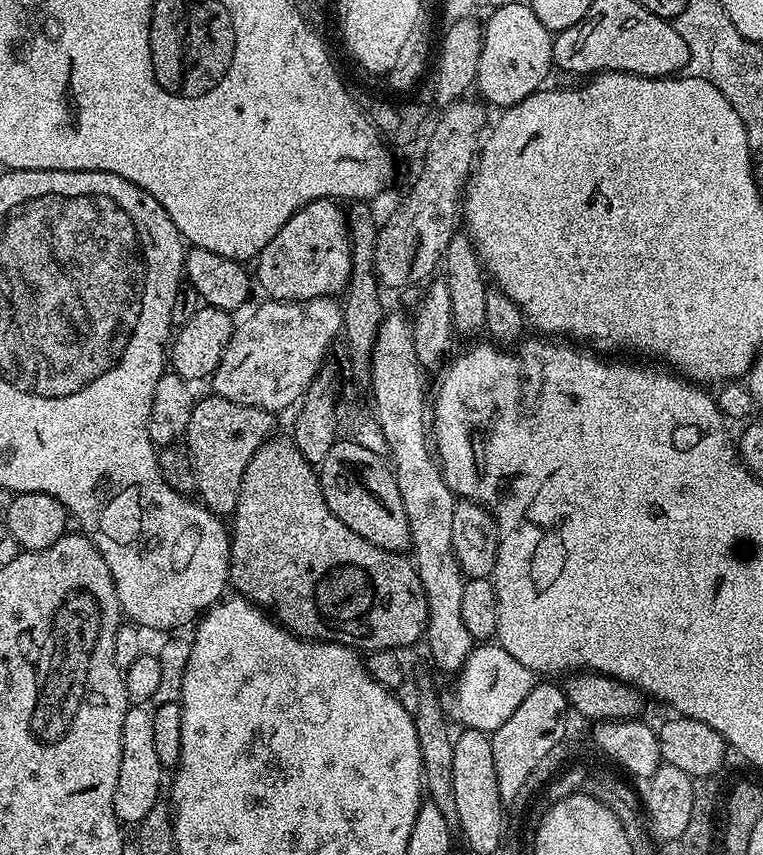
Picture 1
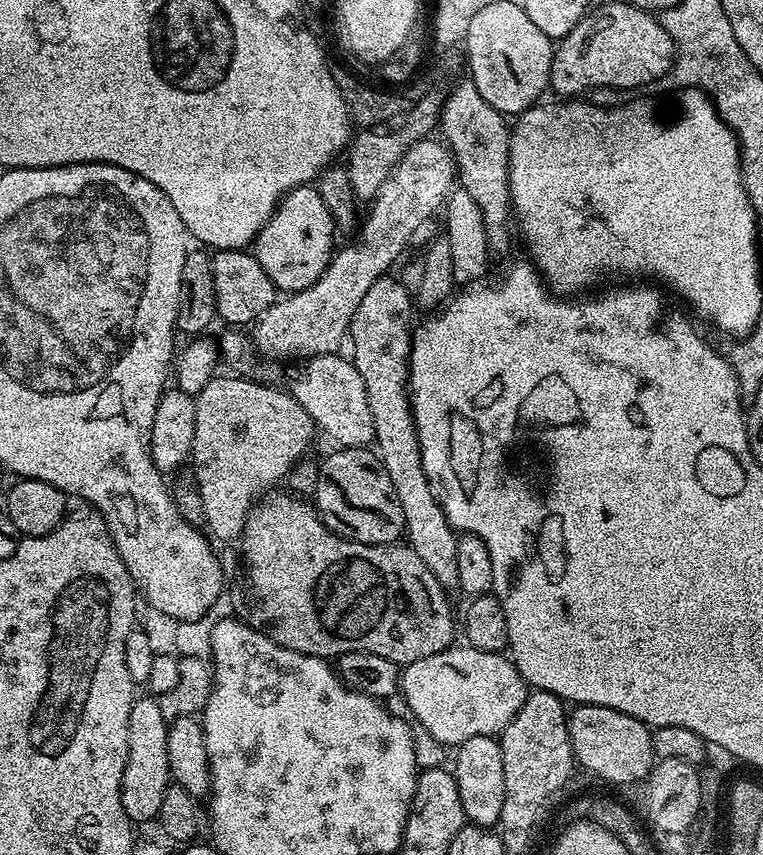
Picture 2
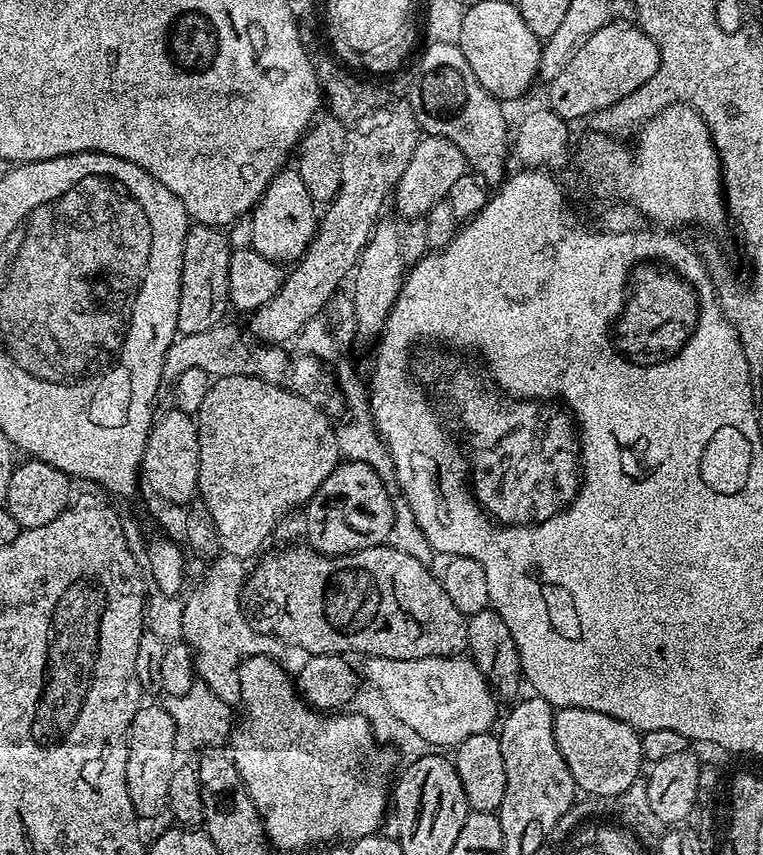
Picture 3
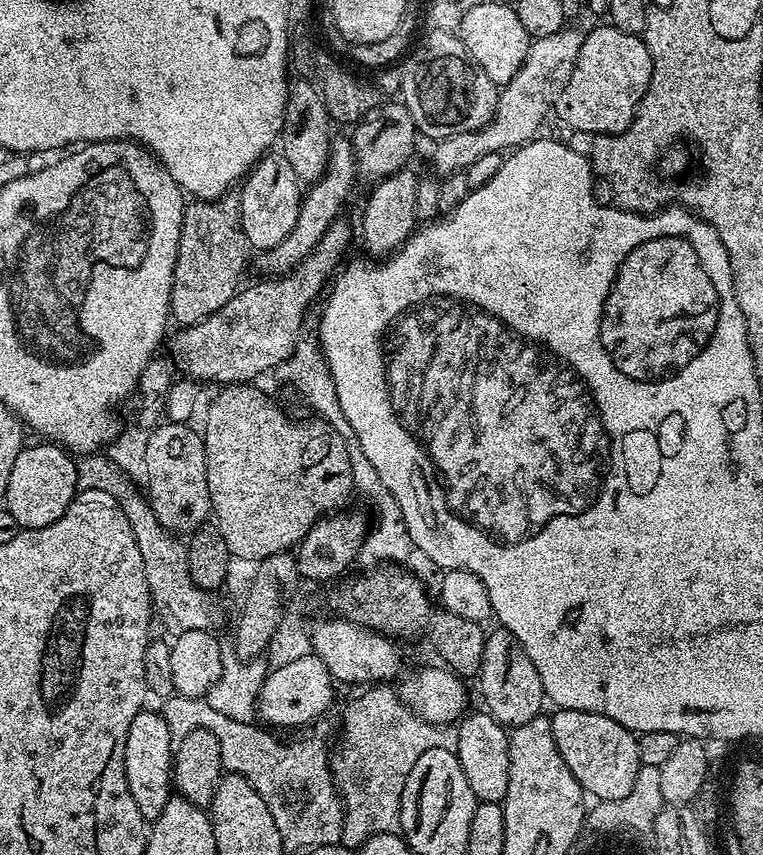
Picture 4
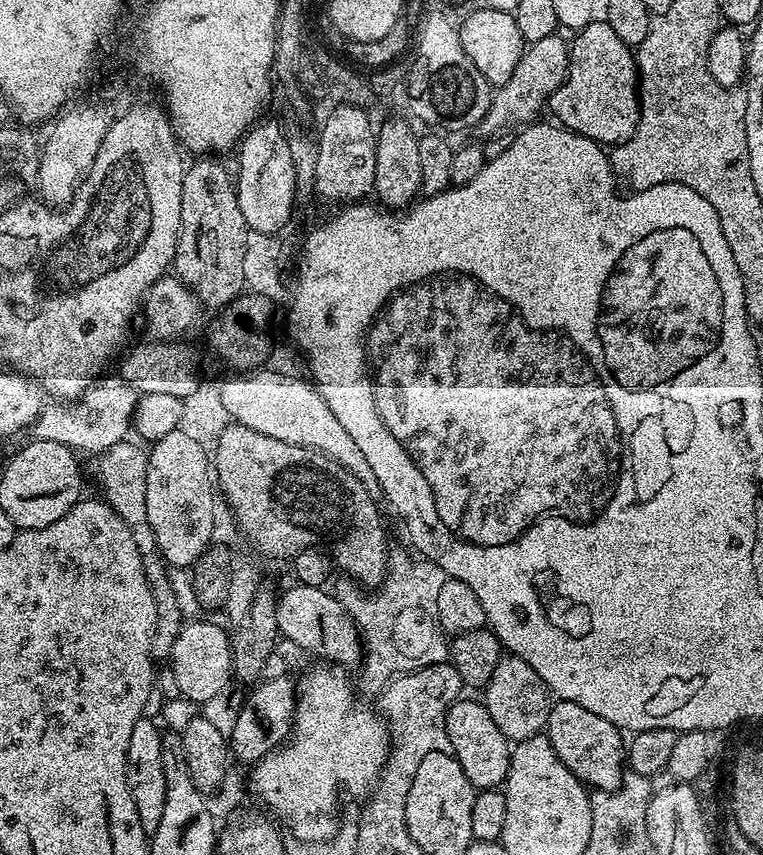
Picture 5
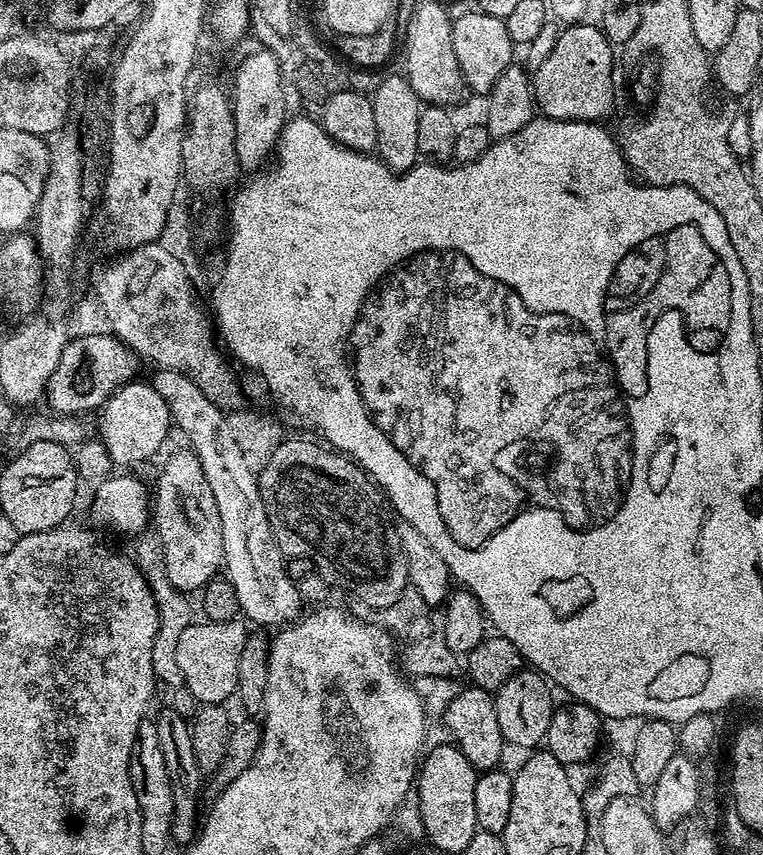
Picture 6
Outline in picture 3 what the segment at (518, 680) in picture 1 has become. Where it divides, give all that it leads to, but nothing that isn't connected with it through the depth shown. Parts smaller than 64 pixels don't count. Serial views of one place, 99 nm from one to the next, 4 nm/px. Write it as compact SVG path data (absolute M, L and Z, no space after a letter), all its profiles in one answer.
M369 657L365 664L362 672L367 683L383 694L390 710L394 711L394 716L400 722L405 722L406 726L414 730L431 747L459 747L466 738L489 732L497 723L498 698L495 691L475 661L467 657Z

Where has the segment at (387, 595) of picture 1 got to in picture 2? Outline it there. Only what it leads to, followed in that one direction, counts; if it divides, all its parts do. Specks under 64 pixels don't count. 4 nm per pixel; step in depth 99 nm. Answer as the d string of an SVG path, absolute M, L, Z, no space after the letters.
M282 490L273 491L271 494L265 495L263 499L257 503L256 507L252 509L251 514L246 518L246 526L244 527L243 534L240 535L238 541L238 547L241 548L241 552L238 552L238 560L242 565L244 564L244 576L248 580L236 580L232 584L232 608L237 617L243 620L244 623L252 625L257 628L259 632L265 632L274 642L278 642L278 646L286 646L290 650L294 650L298 654L306 654L307 656L322 656L325 658L339 658L346 652L365 652L366 654L378 654L381 658L390 658L390 662L405 666L418 662L419 659L428 658L431 655L438 654L439 652L445 651L452 647L458 636L458 624L452 621L452 608L448 605L450 600L449 593L444 591L444 587L438 582L438 578L434 578L434 574L430 574L430 570L426 570L426 562L422 562L422 558L418 558L418 554L414 554L414 550L405 546L403 543L397 542L392 544L382 544L376 547L372 547L368 544L359 544L357 541L344 539L341 536L337 536L333 533L320 519L320 513L316 510L311 503L305 502L303 499L297 498L295 495L289 494L287 491Z

